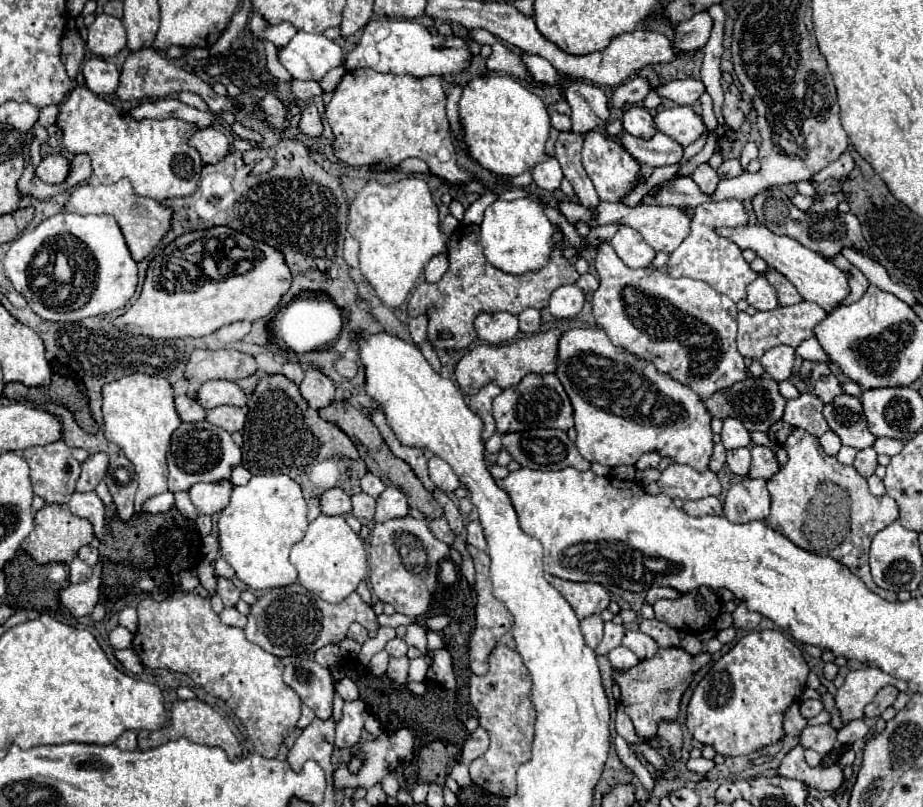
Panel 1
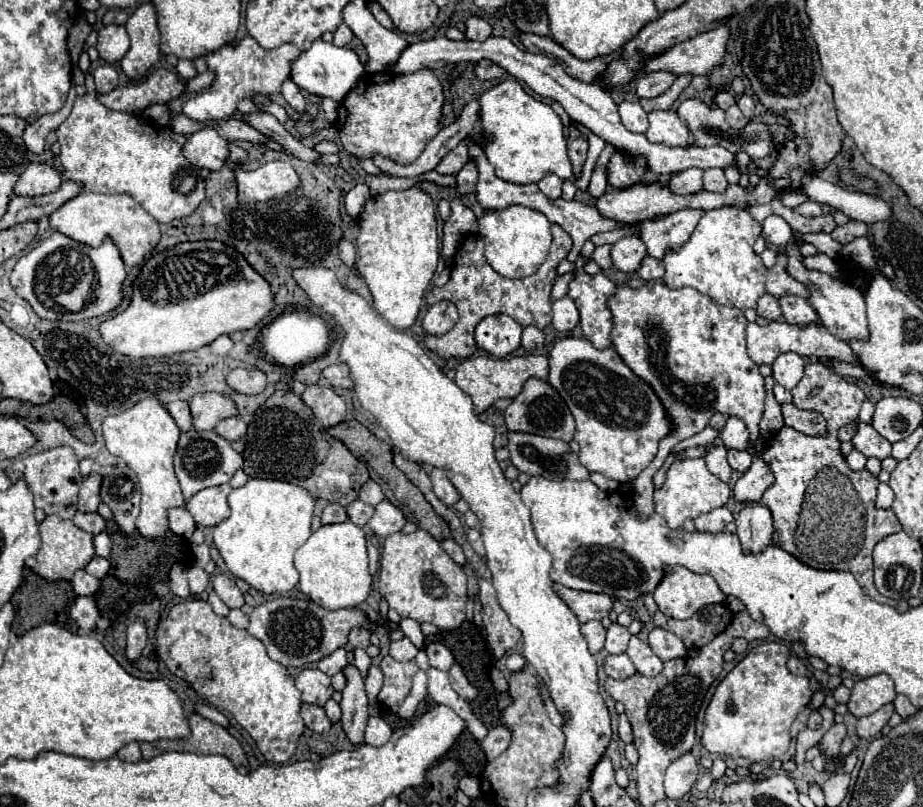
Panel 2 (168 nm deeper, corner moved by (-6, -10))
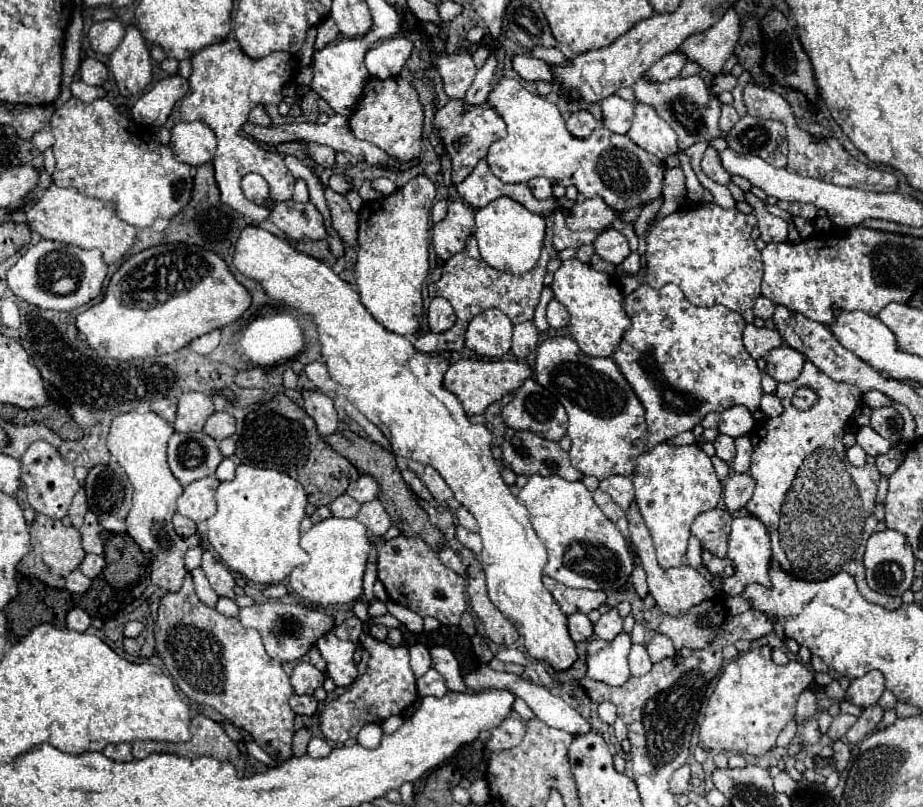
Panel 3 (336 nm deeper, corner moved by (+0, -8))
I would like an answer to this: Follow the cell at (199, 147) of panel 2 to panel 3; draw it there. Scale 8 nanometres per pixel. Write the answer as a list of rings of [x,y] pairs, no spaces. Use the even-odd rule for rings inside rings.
[[[177,122],[171,130],[171,148],[179,162],[201,166],[213,160],[215,132],[203,122]]]

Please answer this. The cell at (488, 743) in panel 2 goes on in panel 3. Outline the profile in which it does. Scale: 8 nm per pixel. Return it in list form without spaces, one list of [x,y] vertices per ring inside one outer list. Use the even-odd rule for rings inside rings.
[[[507,718],[503,724],[499,724],[491,734],[491,740],[487,742],[487,748],[491,752],[501,752],[501,750],[509,750],[519,746],[519,742],[523,740],[523,734],[527,732],[525,722],[519,718]]]

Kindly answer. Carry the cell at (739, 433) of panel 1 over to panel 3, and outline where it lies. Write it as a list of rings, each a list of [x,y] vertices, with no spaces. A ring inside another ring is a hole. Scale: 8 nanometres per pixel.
[[[731,406],[721,412],[721,422],[719,422],[719,432],[727,436],[743,436],[755,426],[753,414],[745,406]]]

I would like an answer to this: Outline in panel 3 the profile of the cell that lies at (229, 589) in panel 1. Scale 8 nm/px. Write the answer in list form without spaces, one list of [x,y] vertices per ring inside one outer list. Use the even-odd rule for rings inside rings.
[[[199,538],[199,546],[203,550],[203,572],[207,574],[209,578],[209,584],[213,586],[213,590],[219,594],[219,596],[225,596],[225,598],[235,598],[235,592],[233,592],[233,586],[235,586],[235,580],[231,576],[231,570],[219,560],[215,558],[209,550],[203,548],[203,540]]]

